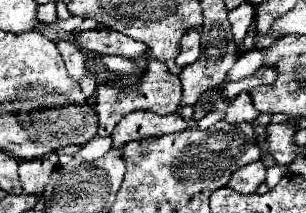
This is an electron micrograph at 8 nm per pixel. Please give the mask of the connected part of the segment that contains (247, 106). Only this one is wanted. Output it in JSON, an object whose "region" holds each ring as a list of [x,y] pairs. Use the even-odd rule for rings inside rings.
{"region":[[[241,93],[229,103],[225,103],[225,99],[213,99],[213,111],[223,113],[227,123],[249,123],[259,115],[251,103],[249,93]]]}

